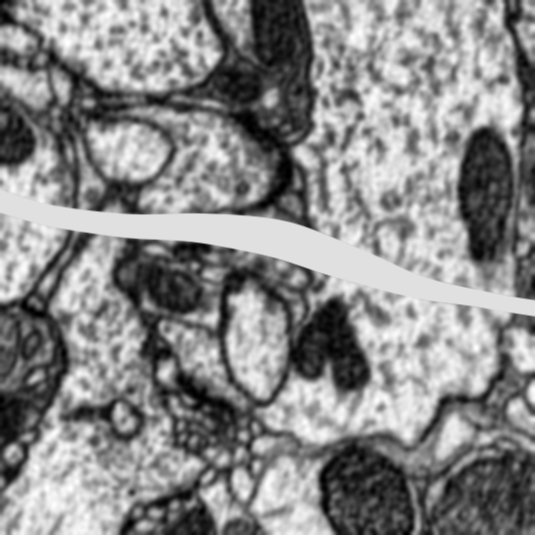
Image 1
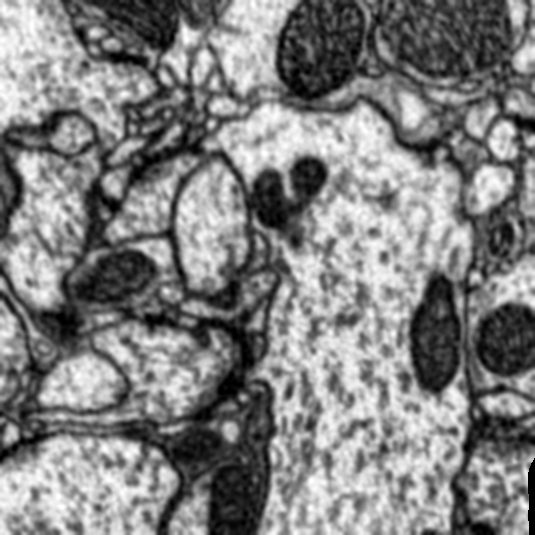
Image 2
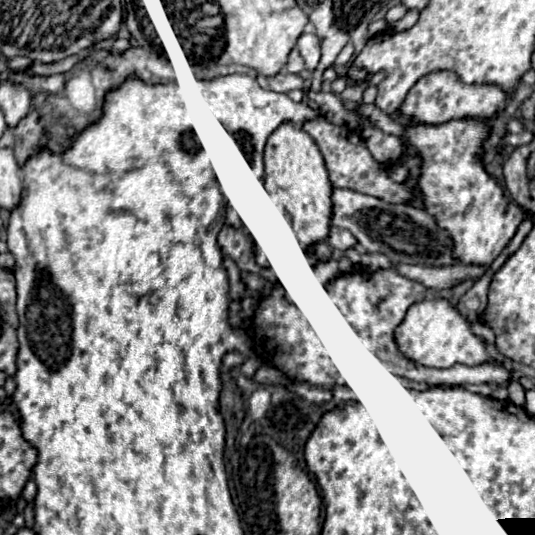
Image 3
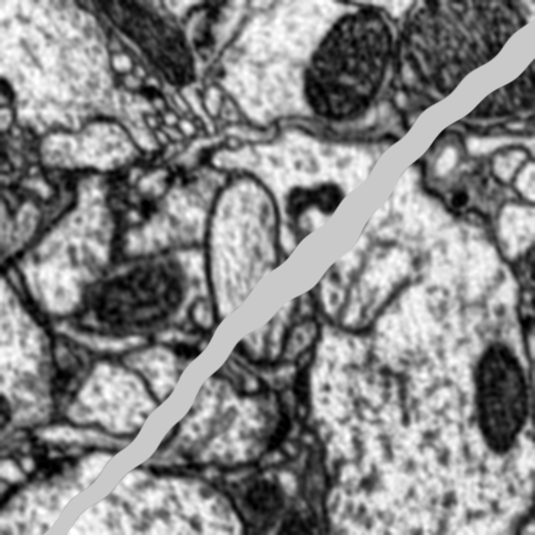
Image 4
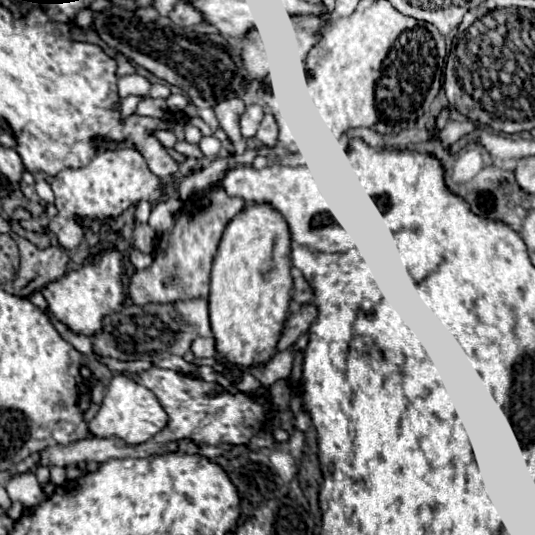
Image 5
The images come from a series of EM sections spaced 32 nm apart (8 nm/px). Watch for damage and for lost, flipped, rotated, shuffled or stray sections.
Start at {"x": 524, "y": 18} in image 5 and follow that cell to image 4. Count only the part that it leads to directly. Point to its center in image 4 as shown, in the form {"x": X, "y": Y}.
{"x": 469, "y": 40}

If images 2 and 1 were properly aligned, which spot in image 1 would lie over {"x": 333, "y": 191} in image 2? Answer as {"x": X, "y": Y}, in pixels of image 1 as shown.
{"x": 372, "y": 353}

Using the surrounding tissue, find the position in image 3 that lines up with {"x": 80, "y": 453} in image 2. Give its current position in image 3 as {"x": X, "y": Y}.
{"x": 447, "y": 412}

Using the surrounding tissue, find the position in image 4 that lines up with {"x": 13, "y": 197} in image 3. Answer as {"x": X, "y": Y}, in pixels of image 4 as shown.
{"x": 504, "y": 244}

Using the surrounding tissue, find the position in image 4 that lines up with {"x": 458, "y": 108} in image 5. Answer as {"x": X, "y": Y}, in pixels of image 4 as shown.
{"x": 414, "y": 93}

